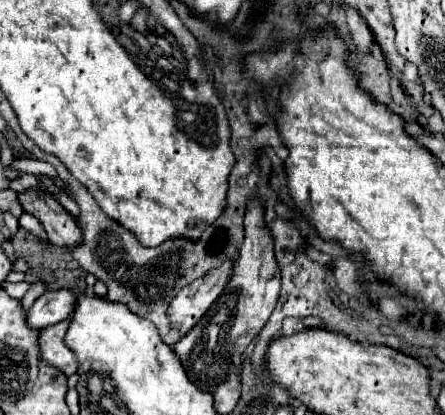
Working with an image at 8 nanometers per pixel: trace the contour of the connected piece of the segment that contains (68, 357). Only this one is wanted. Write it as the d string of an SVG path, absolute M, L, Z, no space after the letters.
M68 320L44 328L40 332L40 352L52 366L60 368L66 376L72 376L78 370L78 360L74 352L64 344L66 330L68 330Z

